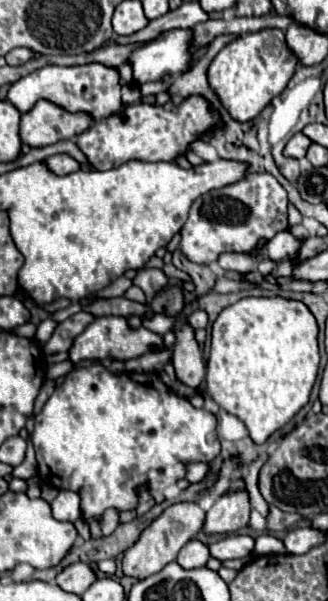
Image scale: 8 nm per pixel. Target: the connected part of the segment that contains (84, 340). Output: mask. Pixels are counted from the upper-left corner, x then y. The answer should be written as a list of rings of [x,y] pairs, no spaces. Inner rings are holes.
[[[106,316],[106,318],[94,318],[94,322],[90,322],[86,326],[86,330],[82,334],[78,334],[74,338],[72,348],[68,350],[68,358],[72,362],[82,362],[82,360],[106,360],[106,358],[114,358],[114,360],[130,360],[130,358],[138,358],[144,352],[150,352],[150,346],[164,346],[162,338],[154,332],[150,332],[148,328],[138,328],[132,330],[126,322],[126,318],[116,318],[116,316]]]

